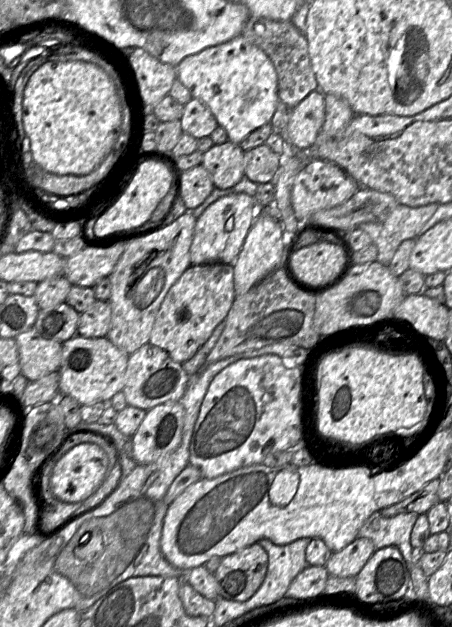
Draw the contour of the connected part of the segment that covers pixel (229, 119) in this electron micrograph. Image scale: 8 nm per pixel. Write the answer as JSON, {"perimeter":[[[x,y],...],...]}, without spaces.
{"perimeter":[[[238,35],[230,41],[189,55],[176,69],[177,79],[191,92],[193,98],[199,99],[210,109],[218,125],[226,130],[229,141],[240,144],[251,132],[271,123],[279,102],[276,69],[268,55],[245,36]]]}

